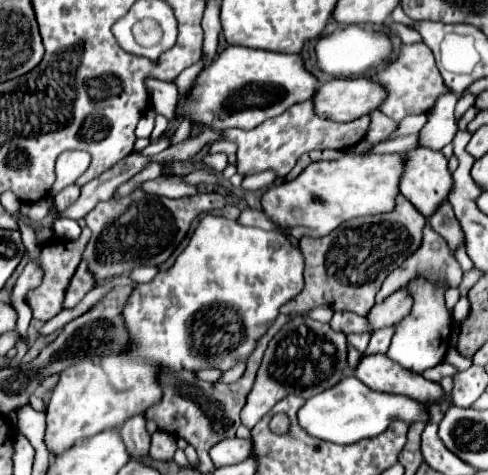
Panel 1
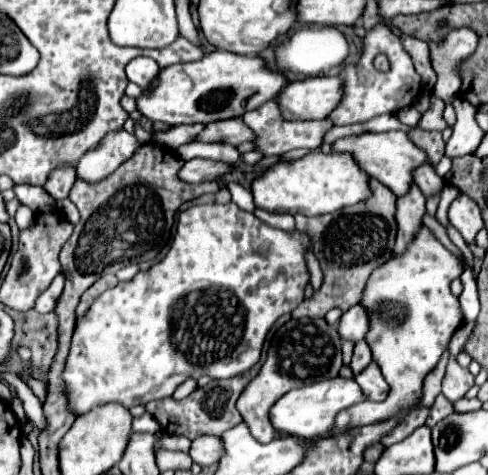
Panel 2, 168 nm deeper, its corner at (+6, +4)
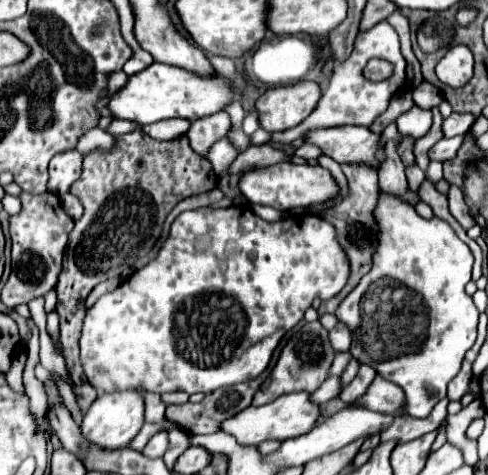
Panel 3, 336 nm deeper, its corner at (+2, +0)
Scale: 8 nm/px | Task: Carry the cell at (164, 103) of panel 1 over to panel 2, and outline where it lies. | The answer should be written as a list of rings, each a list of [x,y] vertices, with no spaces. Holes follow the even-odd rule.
[[[138,56],[128,62],[126,76],[130,82],[138,84],[140,88],[146,88],[154,80],[154,76],[158,76],[158,70],[160,70],[160,66],[156,64],[156,60],[146,58],[146,56]]]

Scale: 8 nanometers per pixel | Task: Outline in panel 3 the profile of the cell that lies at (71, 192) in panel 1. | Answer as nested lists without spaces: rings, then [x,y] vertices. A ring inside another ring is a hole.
[[[78,150],[54,156],[50,162],[48,192],[64,196],[70,190],[70,186],[80,178],[80,172],[82,172],[82,154]]]

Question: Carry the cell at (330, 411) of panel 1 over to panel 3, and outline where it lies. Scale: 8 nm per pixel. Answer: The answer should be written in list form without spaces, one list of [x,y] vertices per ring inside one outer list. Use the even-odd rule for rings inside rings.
[[[294,392],[294,394],[284,394],[282,398],[276,398],[274,402],[258,406],[258,408],[248,406],[234,418],[228,418],[226,422],[222,422],[222,430],[232,434],[240,444],[258,446],[260,442],[270,440],[270,438],[282,442],[288,438],[298,438],[302,434],[308,434],[318,424],[320,418],[322,418],[322,410],[316,402],[310,400],[310,394]]]

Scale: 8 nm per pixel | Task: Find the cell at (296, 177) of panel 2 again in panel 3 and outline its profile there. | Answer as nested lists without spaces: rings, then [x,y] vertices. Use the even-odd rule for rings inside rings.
[[[280,162],[266,168],[250,170],[240,178],[238,188],[248,198],[250,204],[272,206],[280,212],[288,212],[292,208],[310,208],[310,206],[326,204],[340,196],[340,186],[326,168],[318,164],[294,164],[294,162]]]

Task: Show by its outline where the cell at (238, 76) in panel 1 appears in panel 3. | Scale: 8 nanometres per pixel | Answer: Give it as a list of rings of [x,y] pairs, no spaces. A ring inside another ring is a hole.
[[[156,62],[150,68],[130,76],[128,84],[110,100],[108,108],[116,118],[130,120],[140,126],[168,118],[184,118],[194,122],[198,118],[206,118],[224,110],[228,104],[240,100],[242,96],[244,88],[238,88],[220,74],[204,76],[194,74],[192,70],[182,70],[180,66],[164,66]]]

